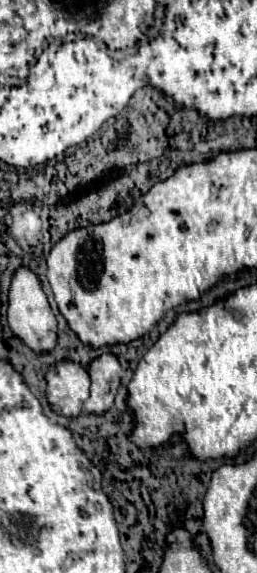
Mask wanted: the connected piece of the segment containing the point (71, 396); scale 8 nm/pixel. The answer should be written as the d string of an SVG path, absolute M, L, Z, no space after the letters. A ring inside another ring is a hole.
M61 361L49 367L47 375L47 401L51 409L63 417L79 417L81 407L89 397L87 371L71 361Z

